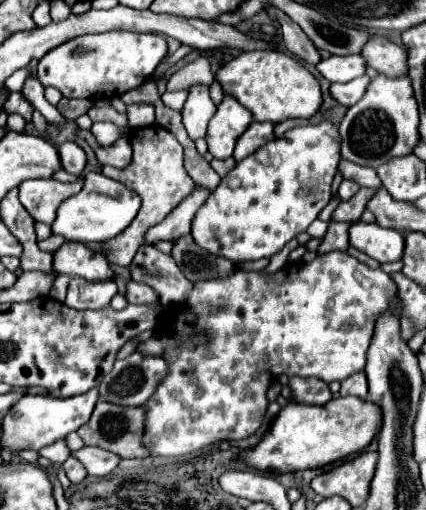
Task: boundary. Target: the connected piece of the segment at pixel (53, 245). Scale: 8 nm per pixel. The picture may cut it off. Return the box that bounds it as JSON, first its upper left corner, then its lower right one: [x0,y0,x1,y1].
[38,236,66,252]

